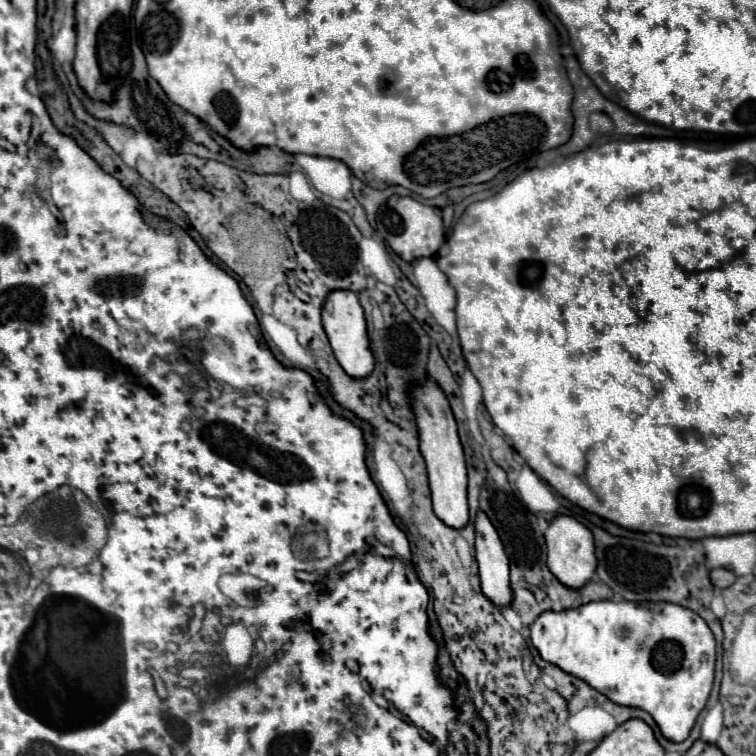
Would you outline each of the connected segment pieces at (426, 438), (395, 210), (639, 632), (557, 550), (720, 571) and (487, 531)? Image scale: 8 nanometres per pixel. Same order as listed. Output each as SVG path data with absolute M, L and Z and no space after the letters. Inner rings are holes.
M427 380L423 386L413 390L413 410L419 426L419 448L427 462L433 510L441 522L461 530L469 522L467 466L465 466L465 456L463 456L459 436L457 436L457 424L455 424L453 412L441 388L431 380Z
M391 196L377 210L375 230L377 230L377 236L383 242L387 242L395 254L399 254L403 260L411 262L415 258L435 256L437 250L441 248L441 244L445 240L445 230L443 230L443 220L439 214L441 214L439 208L421 204L411 196Z
M599 600L599 602L589 602L589 604L583 604L579 608L573 608L573 610L563 610L563 612L543 612L531 626L531 642L533 646L539 650L541 658L549 664L555 664L559 666L563 672L571 674L571 676L577 676L581 680L585 680L589 686L597 688L601 694L609 696L611 702L615 704L621 704L621 706L633 706L633 708L641 708L645 712L649 712L653 716L653 720L657 722L661 734L671 740L671 742L683 742L699 712L705 708L707 704L707 698L709 698L709 692L711 692L711 686L713 686L713 672L715 672L715 638L713 638L713 632L709 632L709 626L705 624L705 620L701 620L701 616L697 616L697 612L689 610L689 608L683 608L679 604L671 604L671 602L627 602L627 600L621 600L621 602L615 602L615 600Z
M557 516L545 532L545 542L547 542L547 552L549 552L547 566L563 586L583 588L595 576L597 556L595 556L593 534L581 522L577 522L575 518L569 518L569 516Z
M713 568L713 570L709 570L709 580L715 588L723 590L735 582L735 574L725 570L725 568Z
M483 512L477 516L475 534L475 558L479 564L481 590L497 608L509 608L513 602L513 590L509 584L509 558L501 546L497 530Z

